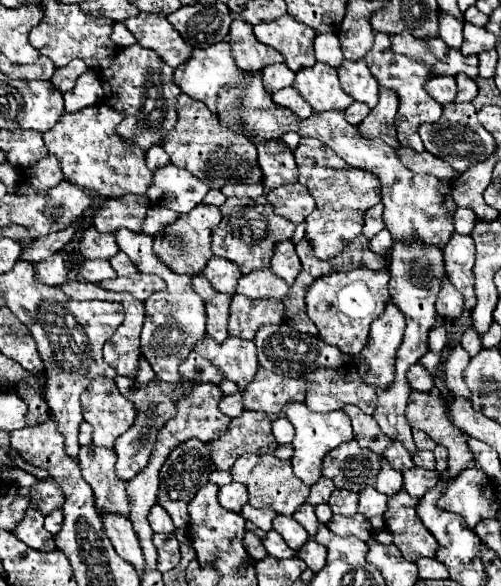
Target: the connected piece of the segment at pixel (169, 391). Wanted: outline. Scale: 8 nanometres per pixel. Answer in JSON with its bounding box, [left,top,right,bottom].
[114,375,188,481]

